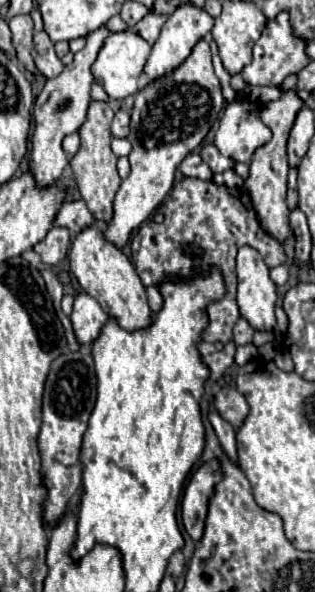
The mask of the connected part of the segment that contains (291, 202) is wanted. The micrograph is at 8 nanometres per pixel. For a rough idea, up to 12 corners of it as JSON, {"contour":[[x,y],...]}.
{"contour":[[289,169],[287,207],[297,207],[297,169]]}

